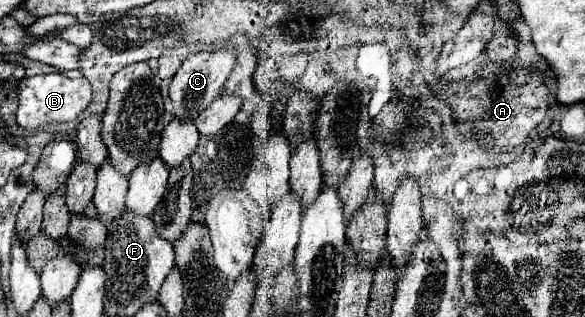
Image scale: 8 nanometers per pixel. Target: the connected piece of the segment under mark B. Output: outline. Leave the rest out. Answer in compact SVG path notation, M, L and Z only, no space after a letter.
M35 74L19 80L19 106L17 106L17 126L35 132L39 126L71 122L75 120L91 102L91 84L85 78L67 78L63 74Z

